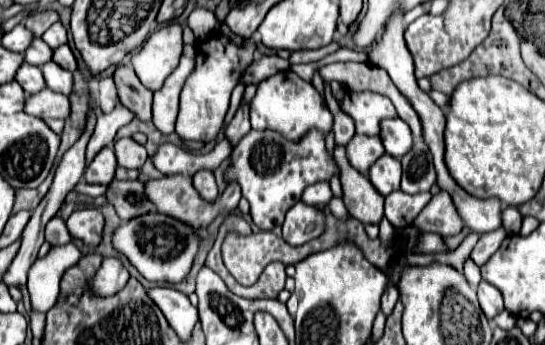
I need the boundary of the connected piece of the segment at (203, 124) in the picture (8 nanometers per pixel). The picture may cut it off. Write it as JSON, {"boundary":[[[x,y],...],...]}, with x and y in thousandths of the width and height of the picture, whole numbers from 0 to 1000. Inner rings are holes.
{"boundary":[[[396,99],[385,116],[360,128],[360,203],[341,232],[330,272],[330,330],[323,354],[323,388],[334,406],[356,406],[374,417],[396,406],[411,359],[422,272],[437,243],[437,226],[448,209],[448,197],[462,180],[466,145],[470,145],[466,116],[451,116],[448,133],[437,139],[411,99]]]}

